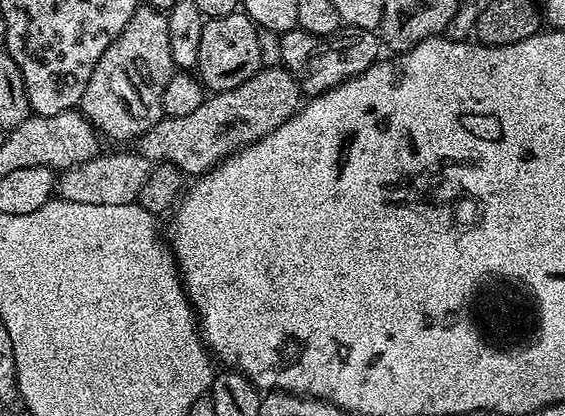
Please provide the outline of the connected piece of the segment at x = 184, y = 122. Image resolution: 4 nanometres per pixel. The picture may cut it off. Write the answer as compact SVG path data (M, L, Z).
M269 65L260 69L257 75L246 80L240 87L212 94L190 115L164 117L145 135L139 137L135 143L135 149L143 158L150 159L152 163L164 161L176 166L183 174L196 177L206 173L236 150L260 141L265 135L271 134L281 123L288 121L295 112L299 111L302 101L302 89L291 73L281 65L276 65L276 67Z

